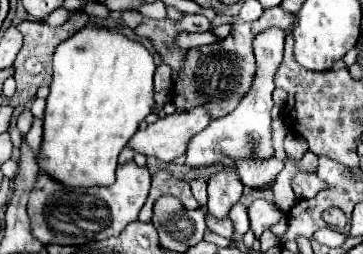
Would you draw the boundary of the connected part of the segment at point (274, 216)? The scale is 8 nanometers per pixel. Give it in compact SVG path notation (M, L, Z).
M256 199L248 207L248 217L250 217L250 229L258 237L262 231L266 231L268 227L276 225L280 219L284 219L286 213L274 203L274 199L272 201L268 201L268 199Z

